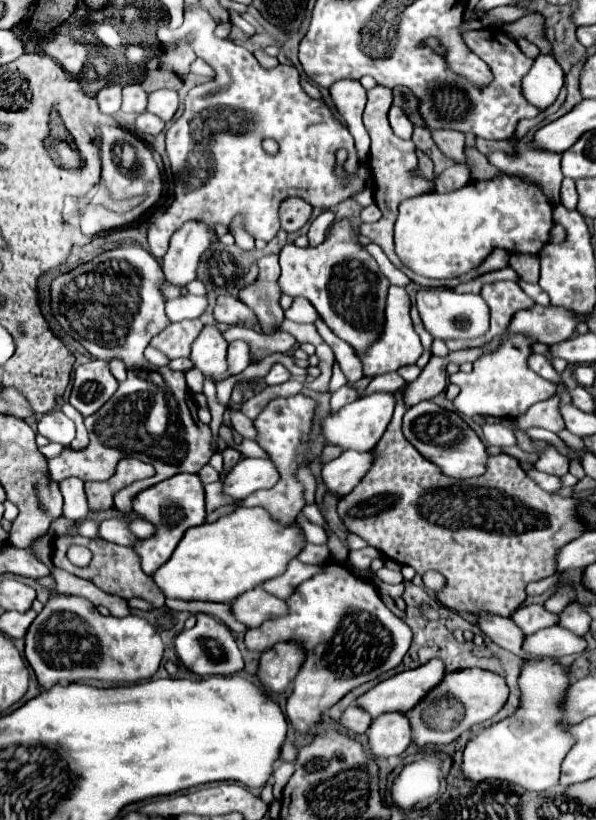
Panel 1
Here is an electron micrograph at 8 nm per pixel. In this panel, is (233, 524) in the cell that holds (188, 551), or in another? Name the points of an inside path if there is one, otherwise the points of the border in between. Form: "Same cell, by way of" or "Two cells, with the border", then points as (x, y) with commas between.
Same cell, by way of (214, 540)

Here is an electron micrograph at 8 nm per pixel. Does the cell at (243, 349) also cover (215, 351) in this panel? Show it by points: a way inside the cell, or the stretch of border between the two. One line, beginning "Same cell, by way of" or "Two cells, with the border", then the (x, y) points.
Two cells, with the border (225, 377), (227, 371), (226, 355), (228, 352), (228, 344)

